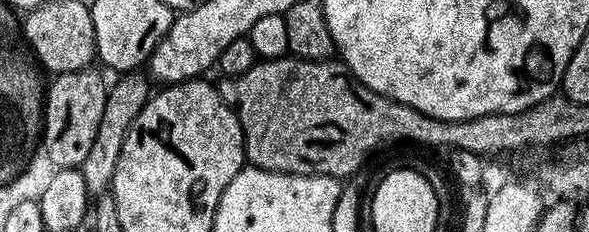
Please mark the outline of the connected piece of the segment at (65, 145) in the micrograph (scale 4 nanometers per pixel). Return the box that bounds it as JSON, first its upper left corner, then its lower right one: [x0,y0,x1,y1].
[42,70,108,169]

